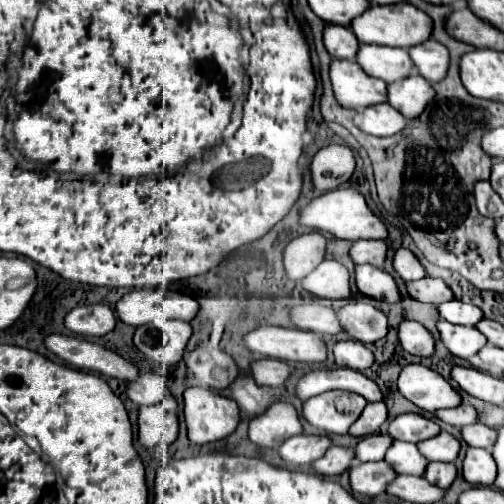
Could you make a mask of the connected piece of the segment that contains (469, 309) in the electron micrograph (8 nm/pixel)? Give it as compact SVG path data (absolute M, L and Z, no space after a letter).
M450 300L438 306L440 316L448 320L450 324L462 324L462 326L474 326L482 320L482 310L474 304L464 304L460 300Z

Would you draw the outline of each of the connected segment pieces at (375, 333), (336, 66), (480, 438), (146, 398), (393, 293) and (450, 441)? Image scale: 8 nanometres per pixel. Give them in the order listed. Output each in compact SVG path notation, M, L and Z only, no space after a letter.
M350 300L336 314L338 314L342 328L352 338L356 338L364 344L374 344L374 342L382 340L388 332L386 316L378 308L362 302L362 300Z
M332 60L330 78L334 96L344 108L362 110L388 100L388 84L368 76L354 60Z
M470 424L462 428L462 440L468 446L478 446L478 448L486 448L490 450L492 444L496 442L496 430L488 428L486 424Z
M150 372L150 374L140 374L136 380L128 382L126 386L126 394L132 402L136 402L138 406L148 406L148 404L156 404L162 402L166 398L166 384L164 380Z
M370 264L356 266L356 284L364 296L370 296L374 300L384 300L390 304L400 302L396 280L386 270L380 270Z
M440 432L438 436L420 442L418 450L424 452L430 462L454 462L460 452L460 440L448 432Z

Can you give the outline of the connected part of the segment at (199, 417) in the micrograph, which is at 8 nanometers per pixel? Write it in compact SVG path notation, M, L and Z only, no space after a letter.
M186 388L184 420L188 440L192 444L206 444L230 436L240 422L240 410L232 398L206 388Z

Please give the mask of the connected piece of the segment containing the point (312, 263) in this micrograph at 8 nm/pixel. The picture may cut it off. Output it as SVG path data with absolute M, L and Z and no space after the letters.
M320 232L296 236L284 250L284 268L290 280L308 276L326 254L326 238Z

